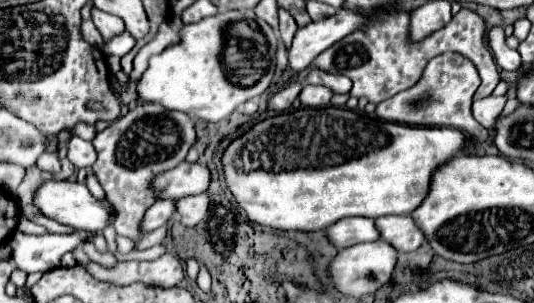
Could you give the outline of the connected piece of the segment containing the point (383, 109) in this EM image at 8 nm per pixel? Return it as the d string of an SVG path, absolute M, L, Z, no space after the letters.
M445 52L435 56L423 70L423 76L417 80L415 86L383 100L377 104L375 114L377 118L385 122L395 124L407 124L407 126L421 126L421 128L457 128L467 132L467 140L471 146L477 146L487 140L489 130L483 128L471 114L471 102L473 94L479 86L479 74L475 64L457 54L457 52Z

